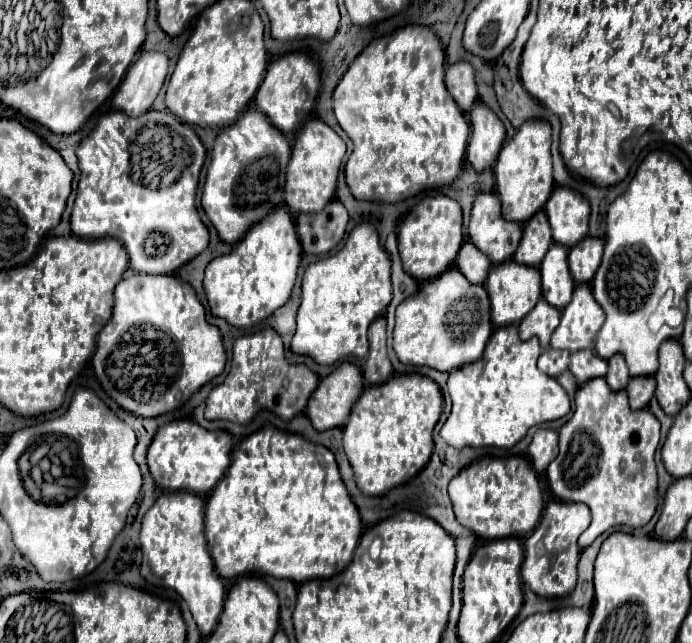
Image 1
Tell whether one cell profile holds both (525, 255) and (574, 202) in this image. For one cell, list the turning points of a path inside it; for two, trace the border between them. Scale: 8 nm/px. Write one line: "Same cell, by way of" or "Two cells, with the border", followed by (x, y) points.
Two cells, with the border (543, 210), (547, 215), (549, 226), (551, 227), (553, 244)

